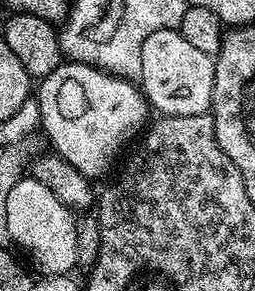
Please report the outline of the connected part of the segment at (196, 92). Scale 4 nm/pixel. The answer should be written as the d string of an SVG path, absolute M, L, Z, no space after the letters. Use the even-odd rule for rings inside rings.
M160 29L152 33L152 37L144 41L144 49L140 49L140 90L146 96L147 104L153 110L155 107L159 116L207 114L212 101L214 60L215 56L195 49L189 41L184 41L182 32L177 29Z

